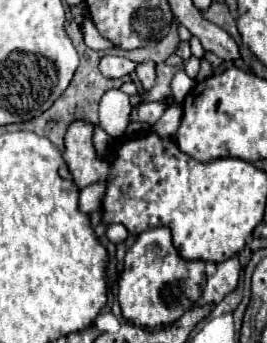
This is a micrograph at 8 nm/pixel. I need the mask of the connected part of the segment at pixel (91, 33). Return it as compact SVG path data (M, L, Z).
M85 18L85 22L83 22L83 36L85 36L85 44L87 44L89 48L95 48L95 50L115 48L109 40L101 38L101 34L97 32L95 24L91 22L91 18Z

